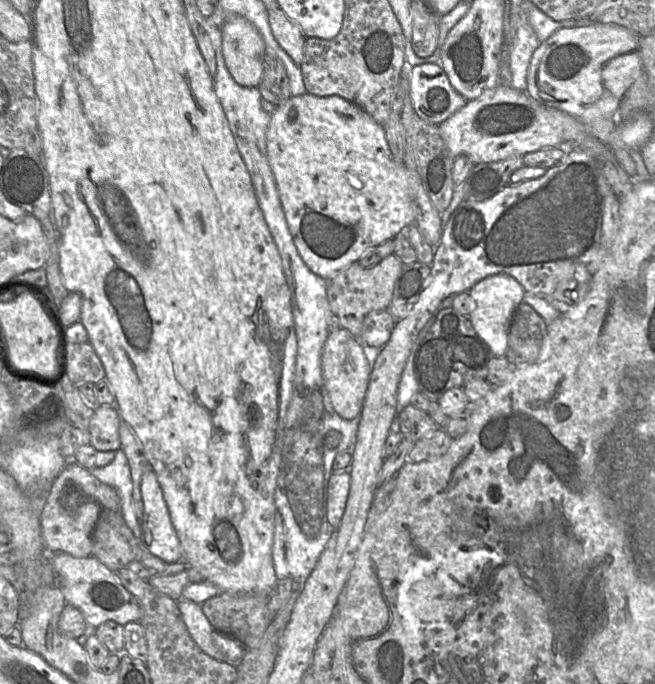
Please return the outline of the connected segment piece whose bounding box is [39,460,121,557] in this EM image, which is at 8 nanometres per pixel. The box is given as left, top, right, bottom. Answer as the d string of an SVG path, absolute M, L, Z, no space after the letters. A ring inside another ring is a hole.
M73 460L54 479L44 508L39 516L45 548L51 553L67 553L74 557L92 556L92 533L103 510L121 511L121 501L116 490L94 477L88 469ZM70 487L79 487L91 500L77 508L69 508L64 497Z

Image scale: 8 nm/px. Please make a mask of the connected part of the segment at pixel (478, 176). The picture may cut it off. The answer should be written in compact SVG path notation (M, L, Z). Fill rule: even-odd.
M523 156L475 164L464 181L464 201L486 200L510 184L512 174L523 166Z

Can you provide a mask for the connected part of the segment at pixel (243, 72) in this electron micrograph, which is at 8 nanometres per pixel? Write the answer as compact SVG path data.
M240 15L229 16L222 25L222 52L233 79L244 87L257 87L263 74L263 60L266 52L265 42L258 29Z

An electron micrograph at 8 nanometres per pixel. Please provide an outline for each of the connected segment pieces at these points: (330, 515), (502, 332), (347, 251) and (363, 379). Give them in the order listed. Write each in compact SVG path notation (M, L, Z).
M333 472L327 485L327 520L334 528L344 516L350 493L351 475L349 472Z
M495 274L476 283L468 293L476 303L476 308L468 316L473 328L494 356L505 356L508 349L509 324L518 305L524 302L524 288L508 274Z
M307 92L303 95L292 96L280 105L277 105L276 109L271 113L266 135L266 149L268 161L295 247L308 268L325 280L330 280L353 263L358 262L369 248L392 240L396 235L402 233L407 226L415 223L414 195L417 188L418 174L408 172L404 163L398 162L393 158L385 137L384 126L378 124L359 106L340 96L319 97Z
M343 328L331 329L321 355L322 394L327 412L336 413L341 418L353 420L360 416L370 379L370 364L367 348Z

